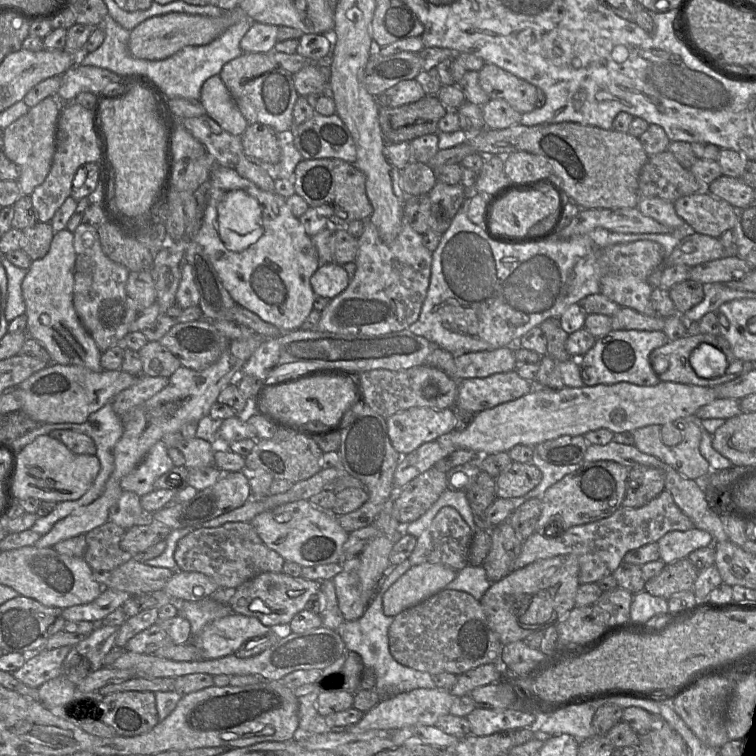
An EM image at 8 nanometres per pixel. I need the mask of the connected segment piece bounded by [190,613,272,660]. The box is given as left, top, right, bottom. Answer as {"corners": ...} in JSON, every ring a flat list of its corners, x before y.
{"corners":[[232,613,209,623,190,642,201,651,203,659,218,659,235,654,248,639,271,630,254,617]]}

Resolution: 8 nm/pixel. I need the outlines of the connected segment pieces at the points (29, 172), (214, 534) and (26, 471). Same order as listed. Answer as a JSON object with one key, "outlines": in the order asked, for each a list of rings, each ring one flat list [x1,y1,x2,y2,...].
{"outlines":[[[56,96,46,97,28,112,4,129,2,151,7,158,21,168,17,183,23,195,30,196,35,188,46,179,55,153,57,122,60,115,60,101]],[[228,522,218,527,201,528,181,538,174,552,178,570,201,572,213,579,219,587,234,588,263,572,282,572,284,558,269,548,250,522]],[[49,434,41,435,20,450,12,492,16,500,36,498,55,503,77,500,90,489,100,468,96,455,74,454]]]}

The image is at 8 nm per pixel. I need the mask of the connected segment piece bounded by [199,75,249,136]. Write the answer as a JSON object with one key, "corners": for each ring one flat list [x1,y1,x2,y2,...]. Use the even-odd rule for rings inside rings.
{"corners":[[219,75,203,83,199,102,205,109,205,115,232,135,241,136,249,125]]}

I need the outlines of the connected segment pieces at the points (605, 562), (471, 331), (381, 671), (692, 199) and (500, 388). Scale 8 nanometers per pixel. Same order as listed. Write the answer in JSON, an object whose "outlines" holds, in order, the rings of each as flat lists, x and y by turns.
{"outlines":[[[663,490,642,507,621,506,607,518,572,526,565,531,559,525,553,525,550,532,545,531,549,535,533,532,523,541,521,552,514,562,513,570,540,559,563,554,575,554,579,561,579,583,596,583,601,578,612,574,630,550,657,542,670,531,687,531,694,527,691,519,677,506,672,494]],[[468,190,467,198,463,202,461,208,454,216,449,228,441,235,438,247,432,252,432,264,429,287,426,298,423,302,419,318,416,322,408,327,408,330,415,335,426,338,432,344,439,348,450,352,455,356,477,351,492,351,502,347,511,347,516,345,516,350,522,348,519,344,519,339,534,327,539,327,542,322,548,318,560,318,566,309,572,305,577,304,580,300,591,294,600,293,601,274,598,265,599,252,609,246,621,243,629,243,639,240,649,240,661,244,664,247,664,260,669,259,675,247,679,243,679,236,677,234,664,234,664,237,657,233,618,233,604,228,597,228,587,234,573,237,569,240,559,240,557,235,551,240,533,243,533,244,505,244,497,242,492,239,487,233,483,224,476,225,472,223,467,217,467,209,469,206]],[[406,559,402,563,391,567,383,576,363,615,354,621,344,621,339,626,337,632,343,639,347,651,331,665,323,668,323,678,338,673,345,663,347,652,354,651,361,656,364,667,374,672,374,690,380,695,380,699,391,698,399,693,409,692,418,688,432,689,436,687,429,673,398,663,389,651,388,630,393,622,393,617,386,616,383,613,382,598,387,589,409,570,411,566,409,559]],[[706,189,696,194,683,196,673,204,676,213,699,234,719,238,725,231,733,229,737,222,737,209,727,201,714,197]],[[512,370,485,378,458,381,455,406,478,413,518,399,530,392,530,382,521,378,515,370]]]}

